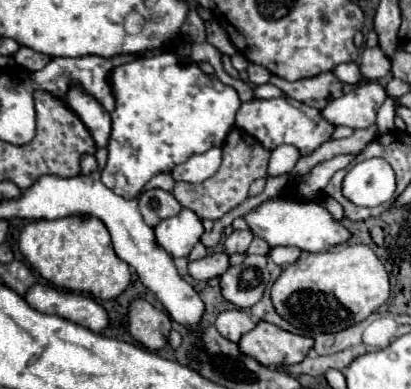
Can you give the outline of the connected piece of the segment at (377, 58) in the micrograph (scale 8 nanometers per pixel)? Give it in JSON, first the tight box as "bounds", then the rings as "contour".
{"bounds":[359,46,391,84],"contour":[[[375,46],[375,48],[363,50],[359,68],[361,68],[361,76],[363,76],[361,84],[367,84],[367,82],[375,82],[375,80],[385,78],[391,72],[391,62],[383,54],[383,50],[379,46]]]}

